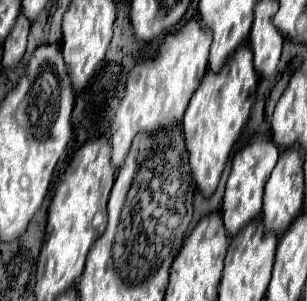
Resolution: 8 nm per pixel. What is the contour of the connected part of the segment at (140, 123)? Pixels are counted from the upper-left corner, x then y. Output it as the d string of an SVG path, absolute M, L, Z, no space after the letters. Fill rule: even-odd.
M192 18L176 34L164 38L154 60L150 62L136 60L134 70L130 70L126 80L124 98L112 122L110 142L112 142L112 164L116 168L120 168L120 164L124 162L132 138L138 132L150 132L182 120L184 110L206 72L210 44L212 44L210 30L202 28L202 24L196 18Z

